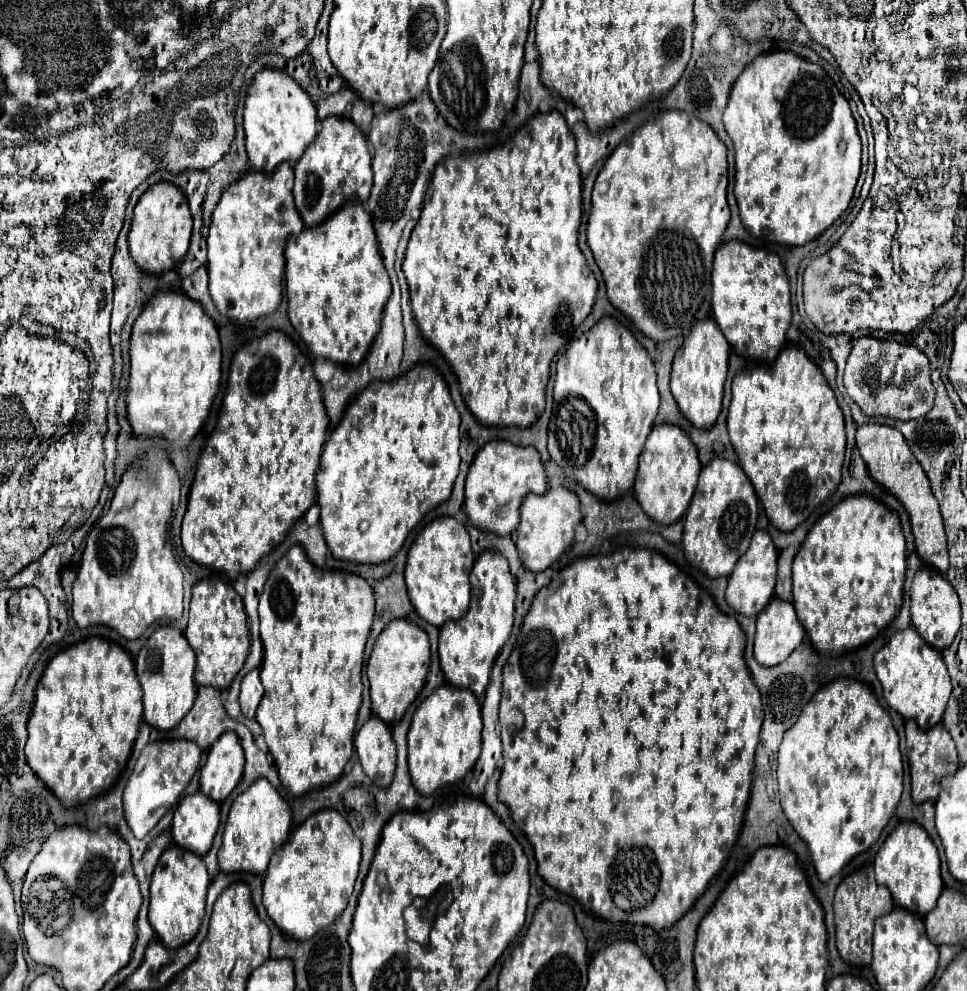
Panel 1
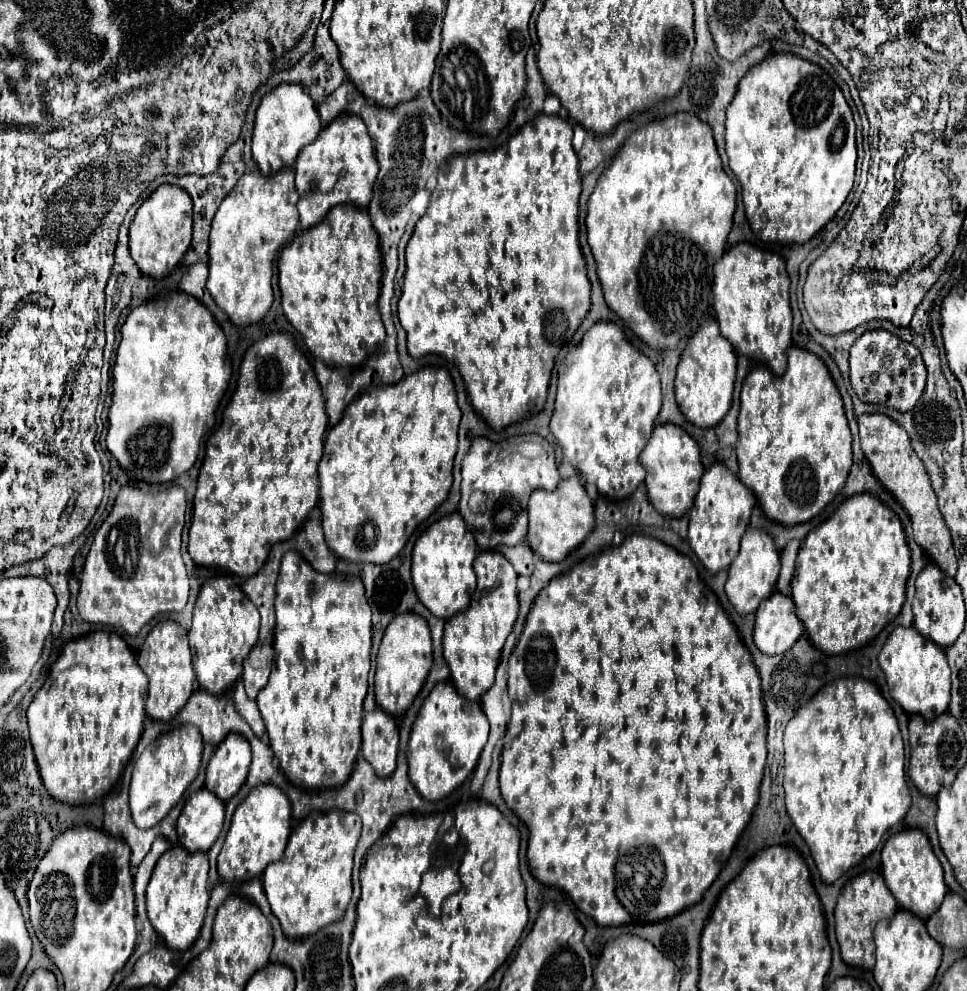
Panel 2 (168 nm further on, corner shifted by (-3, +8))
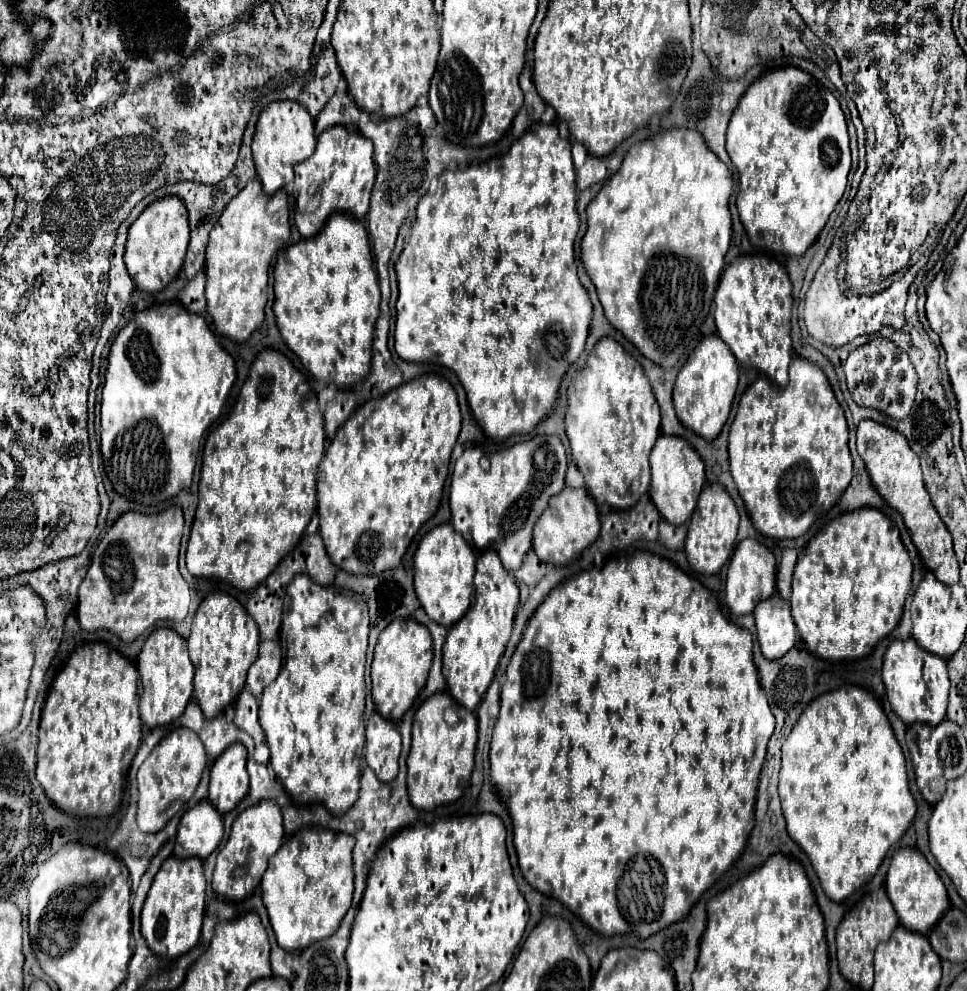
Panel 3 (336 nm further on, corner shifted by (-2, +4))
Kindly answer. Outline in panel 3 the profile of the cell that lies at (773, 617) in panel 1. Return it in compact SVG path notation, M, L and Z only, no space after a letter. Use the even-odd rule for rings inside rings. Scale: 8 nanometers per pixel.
M773 594L771 598L759 602L753 616L757 638L765 658L781 658L795 646L797 628L791 618L791 606L779 594Z

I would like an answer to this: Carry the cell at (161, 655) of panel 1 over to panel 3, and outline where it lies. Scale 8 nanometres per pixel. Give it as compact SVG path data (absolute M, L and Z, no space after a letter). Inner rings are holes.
M159 628L151 632L137 658L137 670L141 674L143 686L143 696L139 704L141 720L149 728L155 728L159 724L165 726L177 720L193 696L193 662L187 654L187 642L171 628Z

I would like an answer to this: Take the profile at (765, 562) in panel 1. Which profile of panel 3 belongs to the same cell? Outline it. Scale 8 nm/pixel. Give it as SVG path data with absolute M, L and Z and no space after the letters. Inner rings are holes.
M747 538L735 546L735 552L727 570L727 586L725 586L725 602L735 616L751 614L757 602L767 600L775 594L775 556L757 540Z

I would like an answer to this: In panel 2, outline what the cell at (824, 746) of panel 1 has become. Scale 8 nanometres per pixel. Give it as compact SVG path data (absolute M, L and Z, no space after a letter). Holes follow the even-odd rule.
M840 678L818 690L784 728L784 802L798 834L808 844L822 882L832 884L848 868L870 856L882 836L910 810L904 774L904 742L896 716L878 688L862 678Z

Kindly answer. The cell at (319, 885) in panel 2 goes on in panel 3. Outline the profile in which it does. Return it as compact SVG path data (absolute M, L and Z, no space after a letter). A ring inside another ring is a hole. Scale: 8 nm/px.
M301 828L271 858L271 866L261 880L261 896L283 950L303 950L311 942L329 938L339 928L353 898L353 846L353 834Z

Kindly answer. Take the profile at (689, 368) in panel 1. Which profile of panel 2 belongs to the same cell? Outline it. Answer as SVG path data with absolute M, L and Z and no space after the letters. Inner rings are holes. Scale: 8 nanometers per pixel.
M710 318L688 340L676 372L676 402L688 422L700 428L714 428L722 422L732 406L736 380L736 352L732 344L720 334L716 320Z

